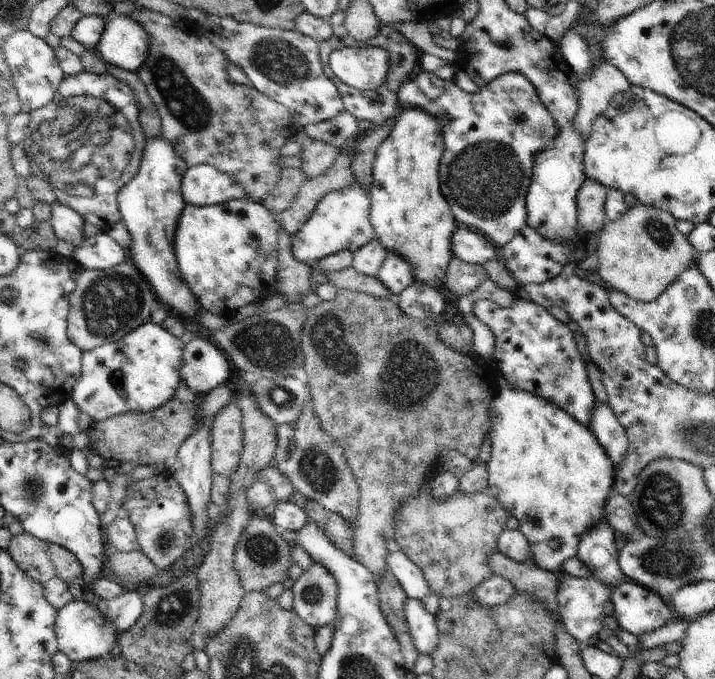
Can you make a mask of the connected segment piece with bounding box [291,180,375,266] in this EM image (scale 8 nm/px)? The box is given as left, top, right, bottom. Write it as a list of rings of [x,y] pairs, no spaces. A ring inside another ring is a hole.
[[[355,180],[347,189],[329,192],[320,199],[308,222],[291,236],[294,258],[313,266],[319,260],[343,250],[356,252],[361,246],[375,239],[375,230],[369,219],[370,209],[369,192]]]

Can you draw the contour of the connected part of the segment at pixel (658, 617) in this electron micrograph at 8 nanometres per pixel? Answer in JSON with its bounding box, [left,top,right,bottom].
[610,581,676,633]

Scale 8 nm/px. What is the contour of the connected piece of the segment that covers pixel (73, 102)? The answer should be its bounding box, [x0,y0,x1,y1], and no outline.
[23,71,147,232]

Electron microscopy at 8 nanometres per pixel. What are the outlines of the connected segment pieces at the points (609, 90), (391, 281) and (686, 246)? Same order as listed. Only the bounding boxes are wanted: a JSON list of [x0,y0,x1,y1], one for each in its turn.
[[573,63,631,137],[377,253,415,298],[597,203,698,302]]

